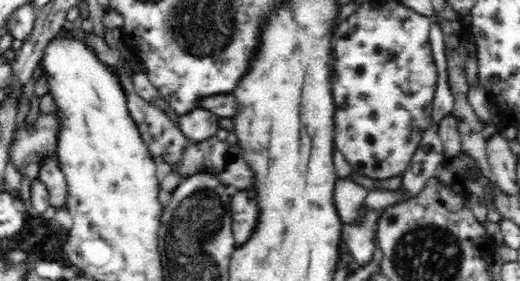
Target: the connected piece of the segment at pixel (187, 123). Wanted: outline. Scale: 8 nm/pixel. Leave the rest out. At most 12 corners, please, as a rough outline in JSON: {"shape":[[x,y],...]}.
{"shape":[[200,108],[179,115],[177,125],[196,143],[214,137],[218,118]]}

